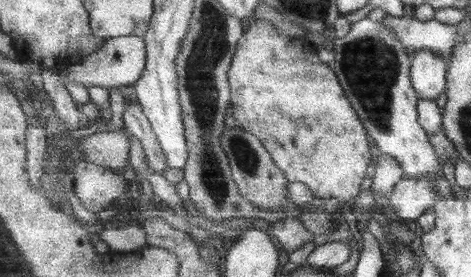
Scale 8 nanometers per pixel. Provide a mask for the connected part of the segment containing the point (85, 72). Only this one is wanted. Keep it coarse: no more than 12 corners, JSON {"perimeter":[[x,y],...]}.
{"perimeter":[[144,37],[108,39],[59,81],[130,90],[147,63]]}

